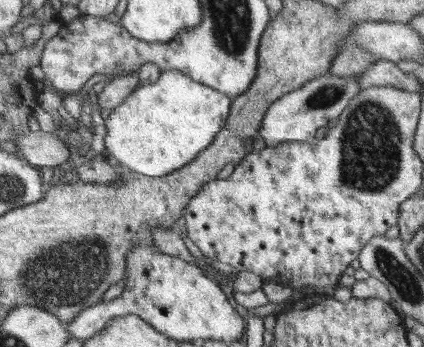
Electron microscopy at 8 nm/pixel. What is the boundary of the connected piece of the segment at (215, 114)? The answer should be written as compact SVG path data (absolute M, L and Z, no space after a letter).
M169 70L160 73L154 83L140 85L123 100L116 109L109 111L105 120L107 135L106 149L120 162L121 168L146 176L162 177L186 167L188 163L210 147L227 122L232 99L208 85L200 84L186 73Z

